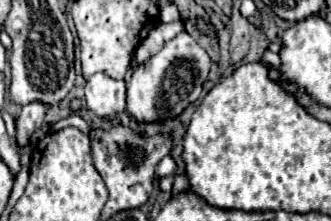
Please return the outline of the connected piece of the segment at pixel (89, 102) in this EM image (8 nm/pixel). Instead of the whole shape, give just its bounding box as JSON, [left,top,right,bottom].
[86,72,126,118]

